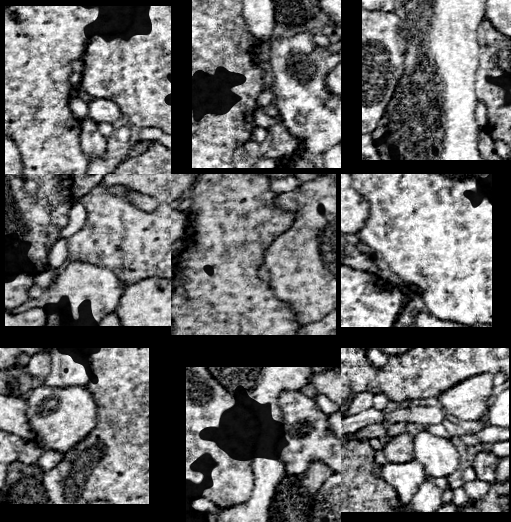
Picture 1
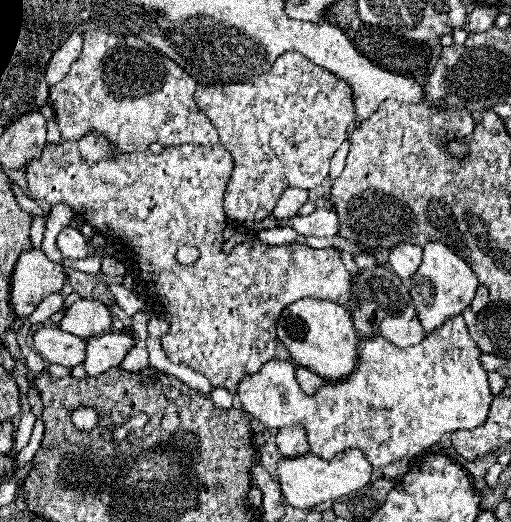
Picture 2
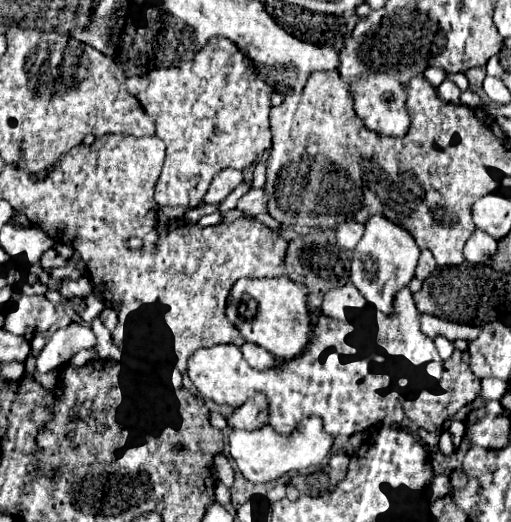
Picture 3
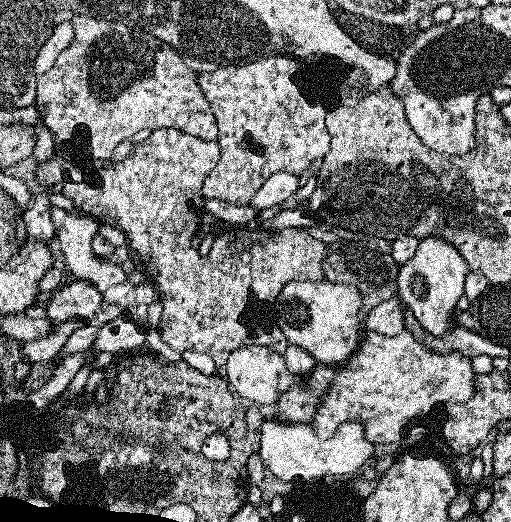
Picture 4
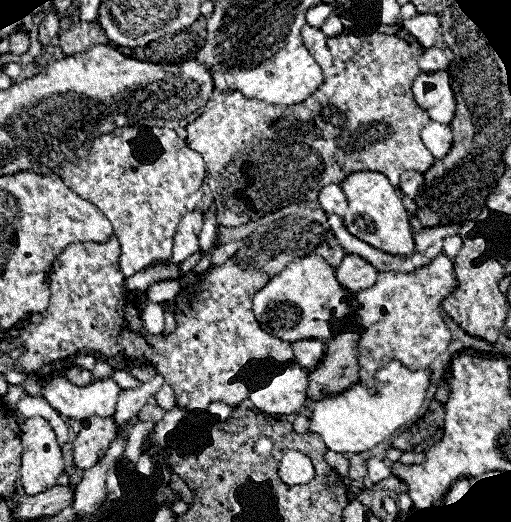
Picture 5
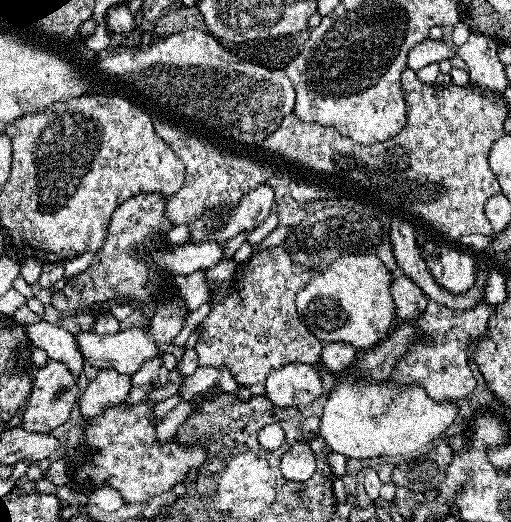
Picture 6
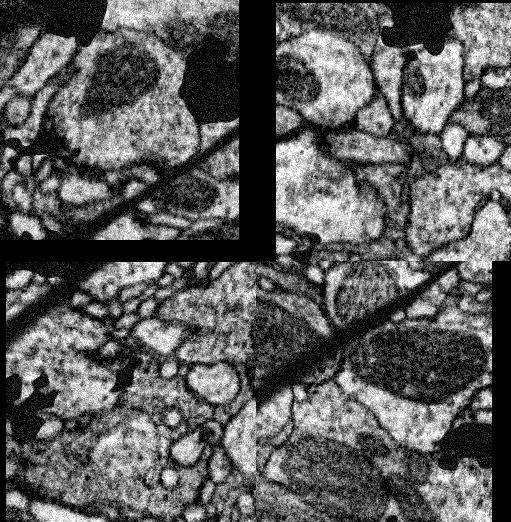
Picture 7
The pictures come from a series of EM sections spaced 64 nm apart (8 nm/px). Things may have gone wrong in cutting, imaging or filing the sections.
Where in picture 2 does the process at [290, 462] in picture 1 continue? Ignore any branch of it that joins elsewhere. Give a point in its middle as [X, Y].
[308, 4]

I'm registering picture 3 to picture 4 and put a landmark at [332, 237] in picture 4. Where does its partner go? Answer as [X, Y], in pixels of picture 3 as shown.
[282, 231]

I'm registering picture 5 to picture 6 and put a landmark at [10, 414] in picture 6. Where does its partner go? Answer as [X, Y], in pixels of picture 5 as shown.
[7, 483]

